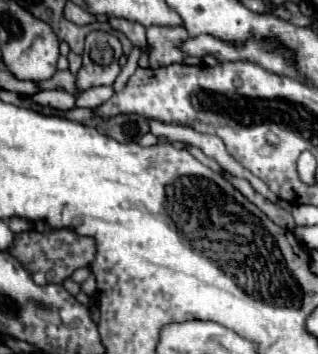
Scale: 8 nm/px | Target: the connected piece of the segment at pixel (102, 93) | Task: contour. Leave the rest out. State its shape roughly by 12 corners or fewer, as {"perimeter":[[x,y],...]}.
{"perimeter":[[112,86],[88,88],[76,106],[98,108],[112,94]]}

